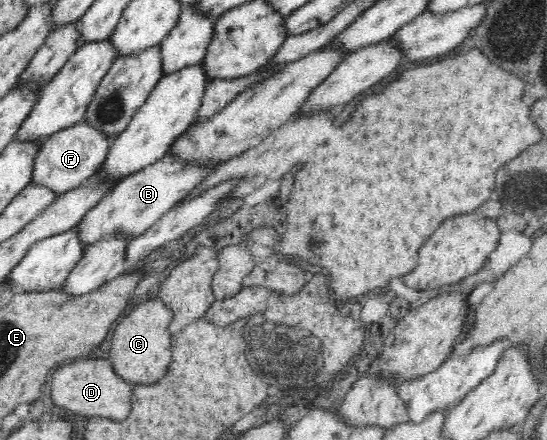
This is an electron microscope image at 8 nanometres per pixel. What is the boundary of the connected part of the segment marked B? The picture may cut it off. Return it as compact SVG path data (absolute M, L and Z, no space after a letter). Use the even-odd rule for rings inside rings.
M166 154L147 169L123 179L100 198L76 224L76 236L86 245L94 245L109 237L132 238L141 236L166 212L183 201L186 196L217 166L180 167L174 158Z

